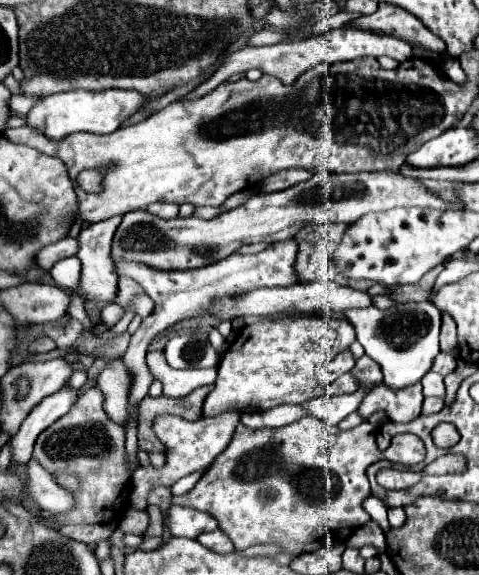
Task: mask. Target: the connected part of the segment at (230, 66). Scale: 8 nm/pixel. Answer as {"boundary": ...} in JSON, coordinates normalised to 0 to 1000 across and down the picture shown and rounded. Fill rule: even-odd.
{"boundary":[[[695,49],[670,63],[653,63],[653,66],[624,70],[624,73],[587,73],[587,77],[566,77],[566,80],[520,80],[511,87],[486,90],[466,104],[457,122],[432,143],[424,143],[415,153],[407,153],[390,170],[415,170],[415,167],[432,163],[436,157],[453,153],[453,146],[470,143],[482,129],[516,125],[524,118],[541,118],[549,129],[566,129],[566,132],[578,132],[595,146],[612,146],[633,125],[641,125],[645,118],[653,118],[662,111],[704,111],[704,108],[724,108],[724,104],[762,101],[762,97],[779,97],[779,101],[816,97],[816,101],[841,108],[841,104],[854,104],[862,94],[858,94],[854,77],[841,77],[837,70],[825,70],[825,66],[804,66],[791,59],[720,59],[720,49]]]}

